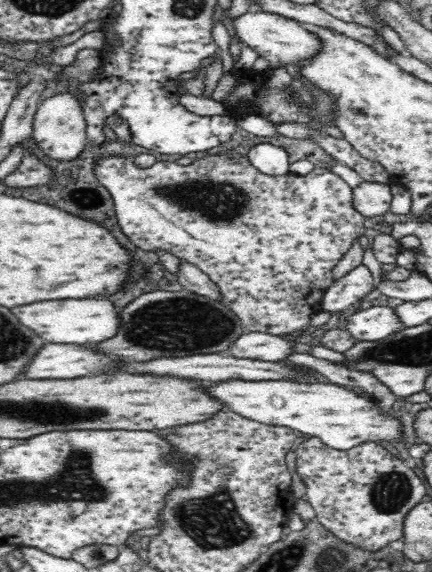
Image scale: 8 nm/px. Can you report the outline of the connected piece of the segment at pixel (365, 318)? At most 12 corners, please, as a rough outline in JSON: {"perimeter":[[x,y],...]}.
{"perimeter":[[379,305],[347,316],[358,341],[381,340],[403,330],[393,308]]}

